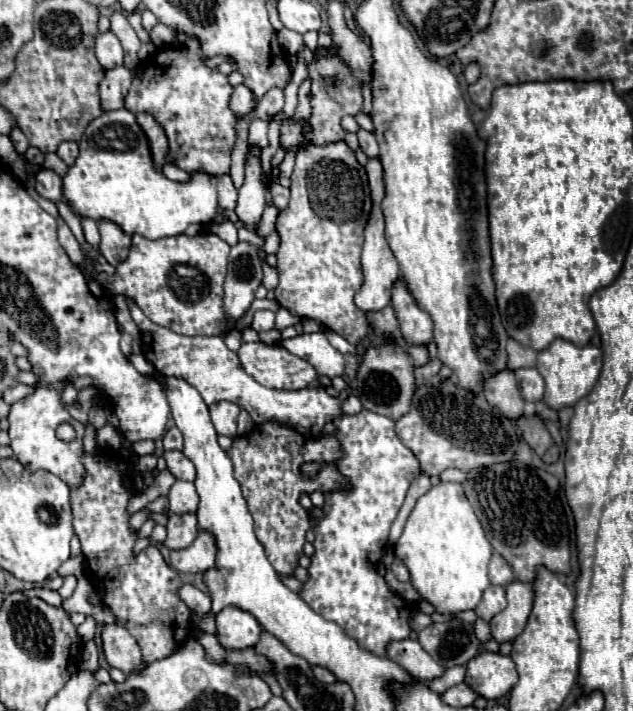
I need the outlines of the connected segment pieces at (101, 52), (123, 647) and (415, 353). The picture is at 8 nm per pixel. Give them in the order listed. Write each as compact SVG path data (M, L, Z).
M111 31L97 35L95 55L103 69L113 69L117 65L123 65L123 47Z
M105 625L101 631L101 645L105 659L111 667L121 669L125 675L145 667L139 645L121 625Z
M409 347L409 355L411 355L415 367L421 367L421 365L425 365L429 361L427 347Z

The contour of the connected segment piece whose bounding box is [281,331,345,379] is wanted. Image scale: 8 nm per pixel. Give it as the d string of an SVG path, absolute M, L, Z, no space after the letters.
M323 331L311 333L311 335L303 333L293 339L281 339L281 345L289 353L309 361L319 375L327 375L333 379L341 375L345 369L343 355L327 341L327 335Z

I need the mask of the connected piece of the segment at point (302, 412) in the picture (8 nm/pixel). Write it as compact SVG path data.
M127 299L127 305L133 321L141 331L141 349L145 359L153 363L155 369L165 377L183 377L201 393L207 405L213 405L217 401L231 401L243 407L257 425L279 421L301 435L319 435L327 421L333 421L341 415L341 401L331 397L325 387L311 385L299 391L277 391L263 387L239 367L237 355L227 349L221 337L187 337L173 333L171 329L147 319L143 311L137 309L137 303L133 303L133 299Z

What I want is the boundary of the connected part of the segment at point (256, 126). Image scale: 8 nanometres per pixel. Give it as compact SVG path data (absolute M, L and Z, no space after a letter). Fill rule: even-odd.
M259 119L251 123L251 127L249 127L249 143L251 145L259 145L261 149L269 145L267 136L268 125L267 121L259 121Z

